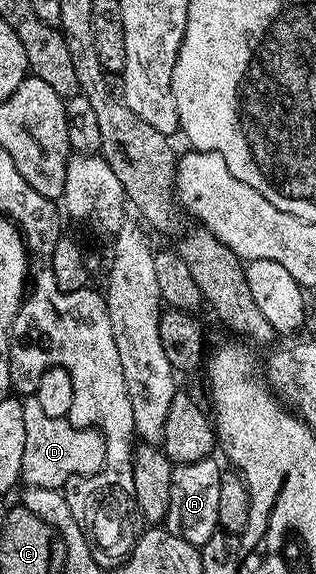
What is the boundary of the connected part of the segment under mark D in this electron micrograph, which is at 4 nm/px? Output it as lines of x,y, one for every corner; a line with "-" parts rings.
33,396
22,399
25,422
25,452
21,460
22,481
27,486
58,490
76,476
90,476
99,471
107,459
107,445
102,440
87,442
91,430
72,426
66,418
45,416
41,404

